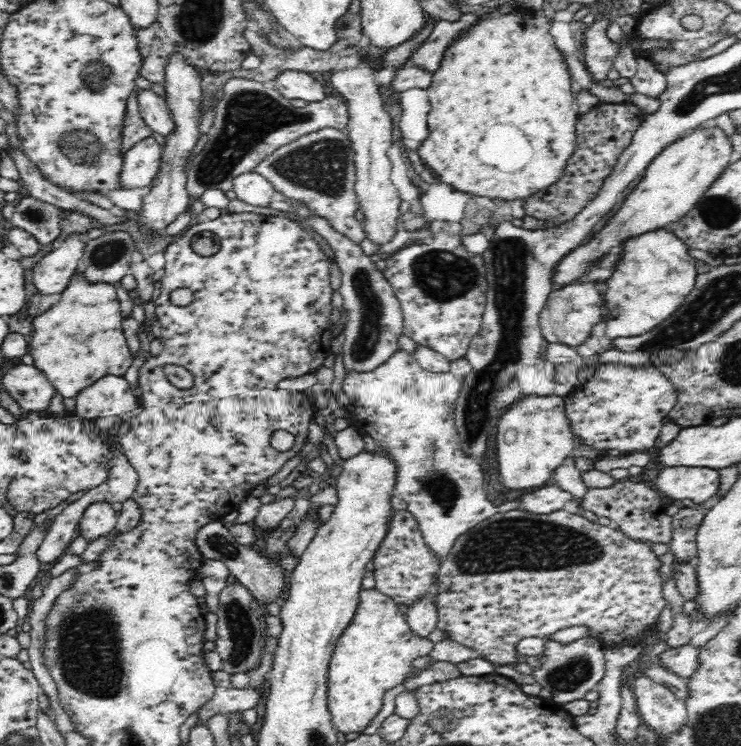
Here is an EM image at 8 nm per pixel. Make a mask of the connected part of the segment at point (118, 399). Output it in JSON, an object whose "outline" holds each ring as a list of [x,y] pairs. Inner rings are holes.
{"outline":[[[108,374],[80,390],[76,396],[75,414],[80,418],[95,420],[102,416],[120,416],[137,406],[130,383],[122,376]]]}

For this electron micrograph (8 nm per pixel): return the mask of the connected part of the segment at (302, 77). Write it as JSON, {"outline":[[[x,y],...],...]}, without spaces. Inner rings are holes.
{"outline":[[[285,71],[271,83],[281,96],[292,101],[301,99],[310,102],[319,102],[327,98],[322,82],[318,82],[308,73],[299,71]]]}

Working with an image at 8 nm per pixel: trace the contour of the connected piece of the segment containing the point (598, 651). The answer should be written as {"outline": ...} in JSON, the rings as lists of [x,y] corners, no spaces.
{"outline":[[[586,636],[566,645],[562,645],[553,639],[546,638],[546,648],[544,648],[544,654],[540,656],[540,659],[542,662],[541,668],[532,668],[530,669],[530,673],[535,671],[532,677],[536,683],[539,684],[542,689],[550,690],[550,694],[552,694],[550,700],[561,705],[574,702],[574,700],[584,699],[586,692],[595,689],[600,683],[600,680],[605,676],[605,649],[597,638],[588,638]]]}

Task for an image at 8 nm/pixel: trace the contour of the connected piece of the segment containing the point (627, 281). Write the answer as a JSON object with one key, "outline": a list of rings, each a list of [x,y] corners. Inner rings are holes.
{"outline":[[[658,228],[654,232],[646,232],[634,238],[628,238],[622,242],[620,262],[616,264],[616,270],[610,278],[604,281],[601,288],[604,293],[604,326],[608,338],[628,338],[641,336],[653,330],[661,322],[674,314],[675,310],[686,300],[696,284],[697,274],[695,259],[688,255],[689,247],[674,233],[665,228]]]}

